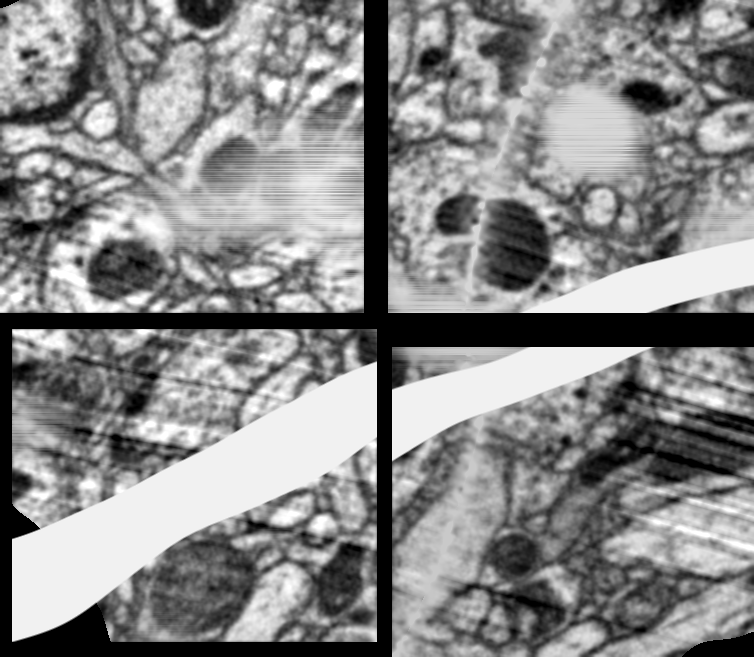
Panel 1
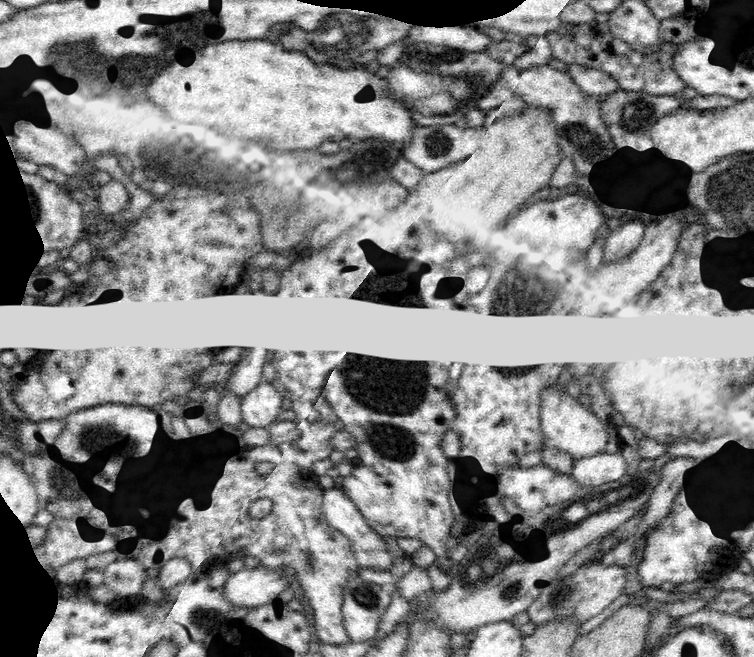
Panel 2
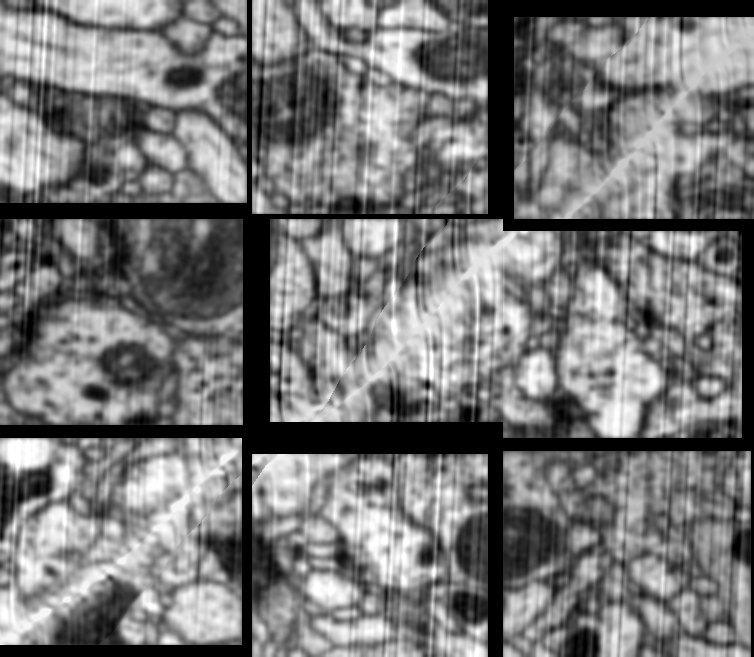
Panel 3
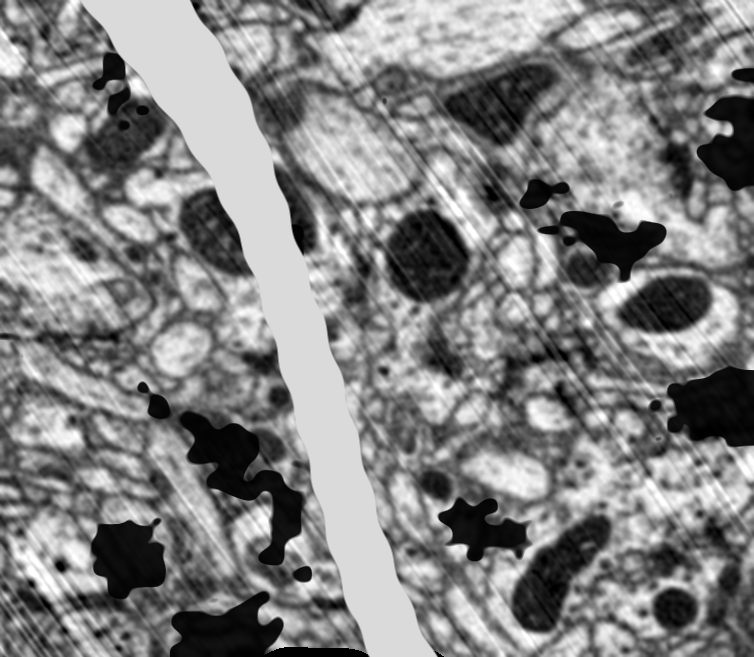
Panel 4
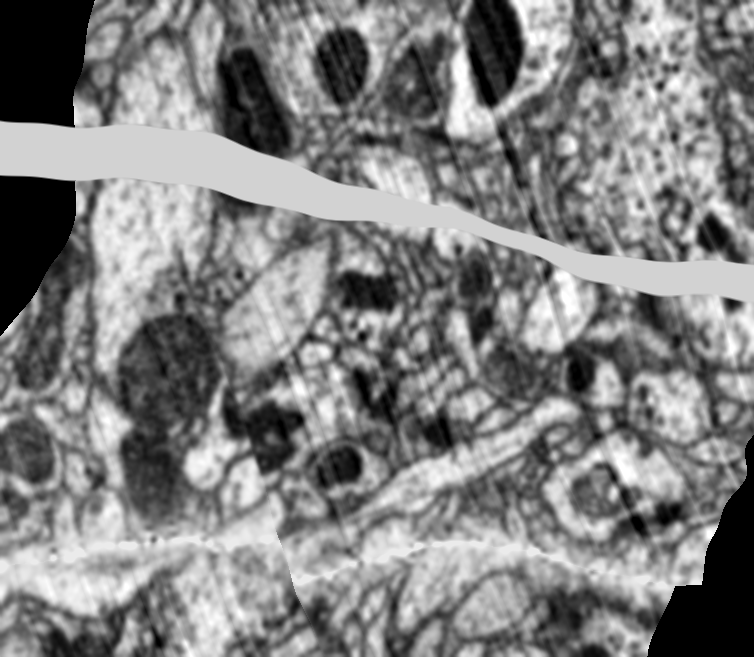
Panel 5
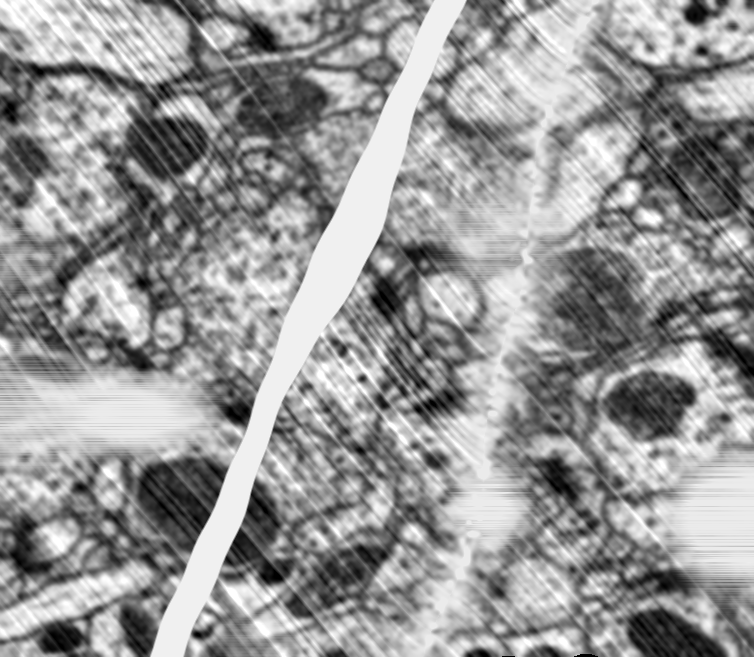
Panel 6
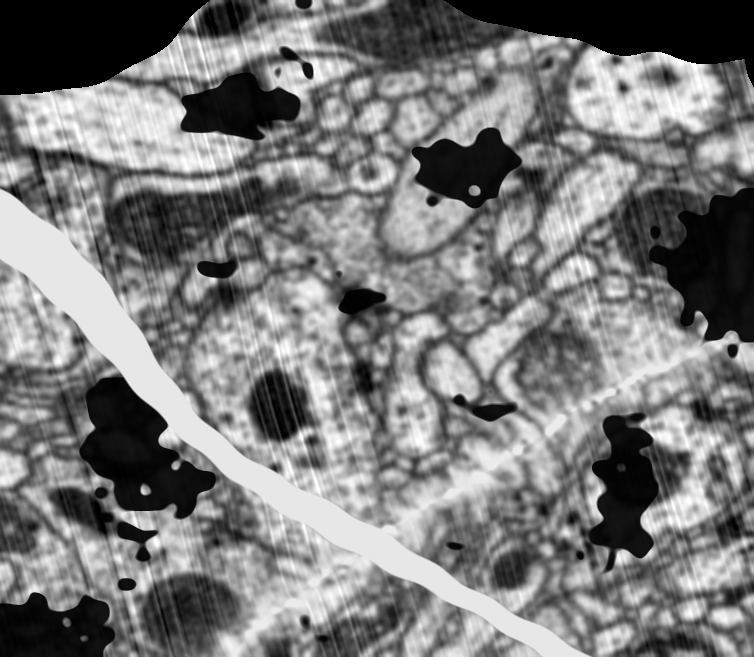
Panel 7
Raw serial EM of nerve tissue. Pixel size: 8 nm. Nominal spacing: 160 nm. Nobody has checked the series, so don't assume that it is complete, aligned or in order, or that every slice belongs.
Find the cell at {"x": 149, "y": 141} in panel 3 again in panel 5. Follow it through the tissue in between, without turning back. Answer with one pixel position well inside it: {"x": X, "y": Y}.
{"x": 244, "y": 484}

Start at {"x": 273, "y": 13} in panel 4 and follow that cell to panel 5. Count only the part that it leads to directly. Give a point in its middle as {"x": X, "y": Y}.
{"x": 75, "y": 396}

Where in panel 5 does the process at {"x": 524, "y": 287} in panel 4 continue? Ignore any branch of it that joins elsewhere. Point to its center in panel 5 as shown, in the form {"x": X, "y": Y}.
{"x": 401, "y": 181}

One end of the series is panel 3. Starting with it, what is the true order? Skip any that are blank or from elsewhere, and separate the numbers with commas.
3, 6, 7, 1, 2, 4, 5

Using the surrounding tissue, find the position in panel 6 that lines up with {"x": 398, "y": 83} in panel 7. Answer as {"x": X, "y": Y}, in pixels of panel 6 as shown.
{"x": 408, "y": 11}

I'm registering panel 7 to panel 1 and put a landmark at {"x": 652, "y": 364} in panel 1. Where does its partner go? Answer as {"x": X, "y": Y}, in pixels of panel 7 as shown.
{"x": 185, "y": 320}

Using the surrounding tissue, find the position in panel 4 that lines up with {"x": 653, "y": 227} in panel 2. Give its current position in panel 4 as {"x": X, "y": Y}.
{"x": 89, "y": 196}

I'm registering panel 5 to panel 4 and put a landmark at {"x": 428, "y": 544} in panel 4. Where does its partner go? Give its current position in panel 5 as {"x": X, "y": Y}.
{"x": 643, "y": 401}

